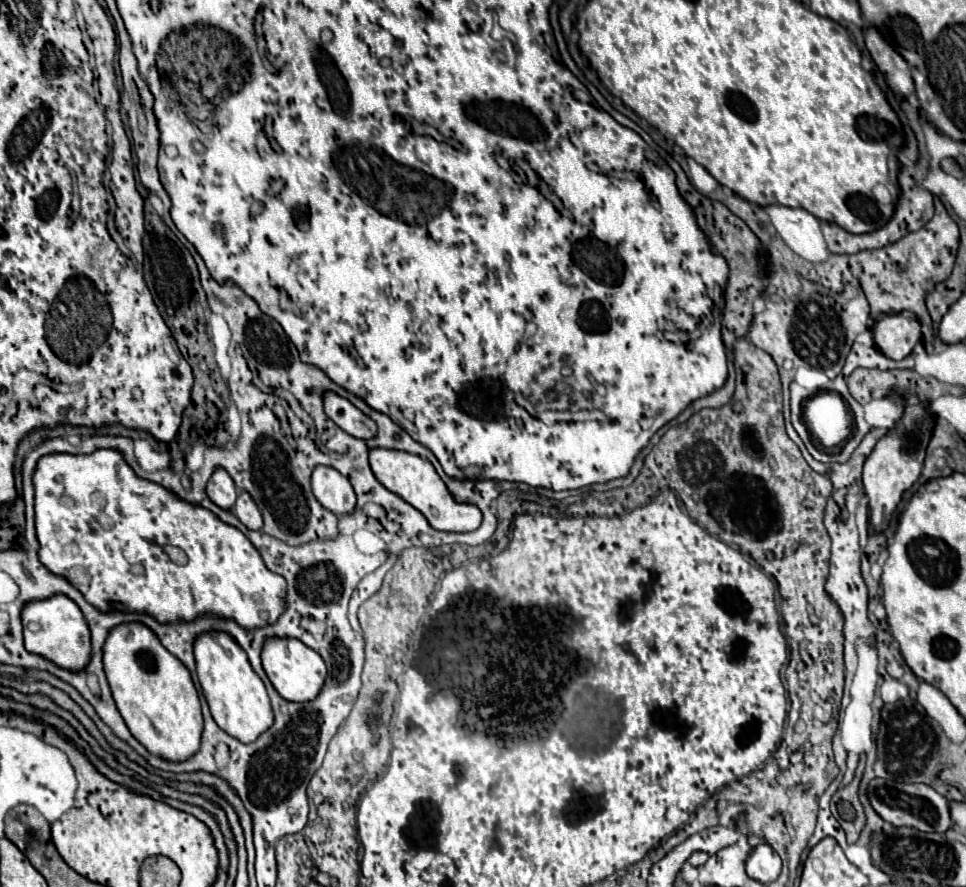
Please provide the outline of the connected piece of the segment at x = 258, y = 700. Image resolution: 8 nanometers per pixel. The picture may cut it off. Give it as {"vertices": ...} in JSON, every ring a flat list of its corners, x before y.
{"vertices":[[202,634,194,644,194,656,198,680,208,700,212,718,224,732,228,732,242,744,250,744,252,740,258,740,268,728,272,728,274,716,266,686,252,670,246,652,228,634]]}

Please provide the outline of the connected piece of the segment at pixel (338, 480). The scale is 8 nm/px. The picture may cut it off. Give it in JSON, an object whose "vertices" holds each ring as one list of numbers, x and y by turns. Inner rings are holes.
{"vertices":[[318,466,312,472,312,492,316,500,338,518,356,510,356,494,352,484,334,468]]}

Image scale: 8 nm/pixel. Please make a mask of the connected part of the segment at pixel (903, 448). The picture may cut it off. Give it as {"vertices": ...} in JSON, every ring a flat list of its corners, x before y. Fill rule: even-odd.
{"vertices":[[910,402,904,406,902,422,898,428,892,428,872,450,872,454,864,462,862,484,864,494,868,496,868,528,872,534,880,534,890,526,892,514,902,500,902,494,918,480,922,462,926,456,926,444,930,440,930,428,934,424,934,416,928,414,928,404]]}

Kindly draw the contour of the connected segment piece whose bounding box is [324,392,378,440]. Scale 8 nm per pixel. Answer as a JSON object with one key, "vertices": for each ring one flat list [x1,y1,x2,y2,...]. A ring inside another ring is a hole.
{"vertices":[[332,392,324,394,324,410,326,410,326,416,336,426,340,426,344,432,348,432,354,438,370,440,378,432,374,420,370,420,356,406,352,406,348,400,344,400]]}

